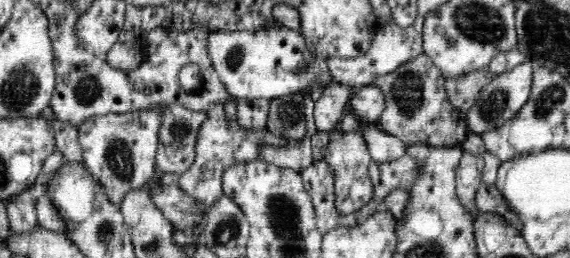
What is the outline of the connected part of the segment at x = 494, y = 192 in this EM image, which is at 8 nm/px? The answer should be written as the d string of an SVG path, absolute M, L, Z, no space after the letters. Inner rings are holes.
M481 177L481 183L476 193L475 203L479 212L490 212L494 216L499 216L506 223L515 227L519 232L523 231L522 221L516 211L508 204L508 201L500 194L500 190L494 183L486 183Z

